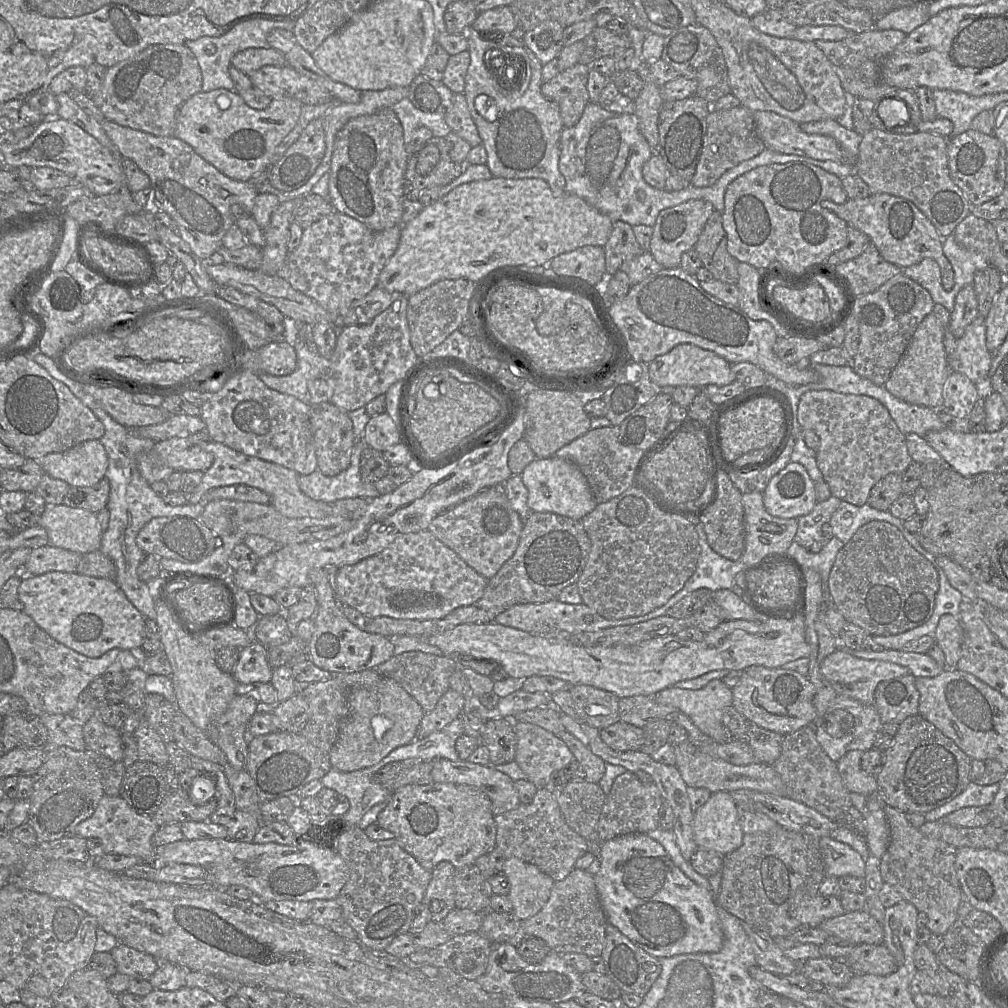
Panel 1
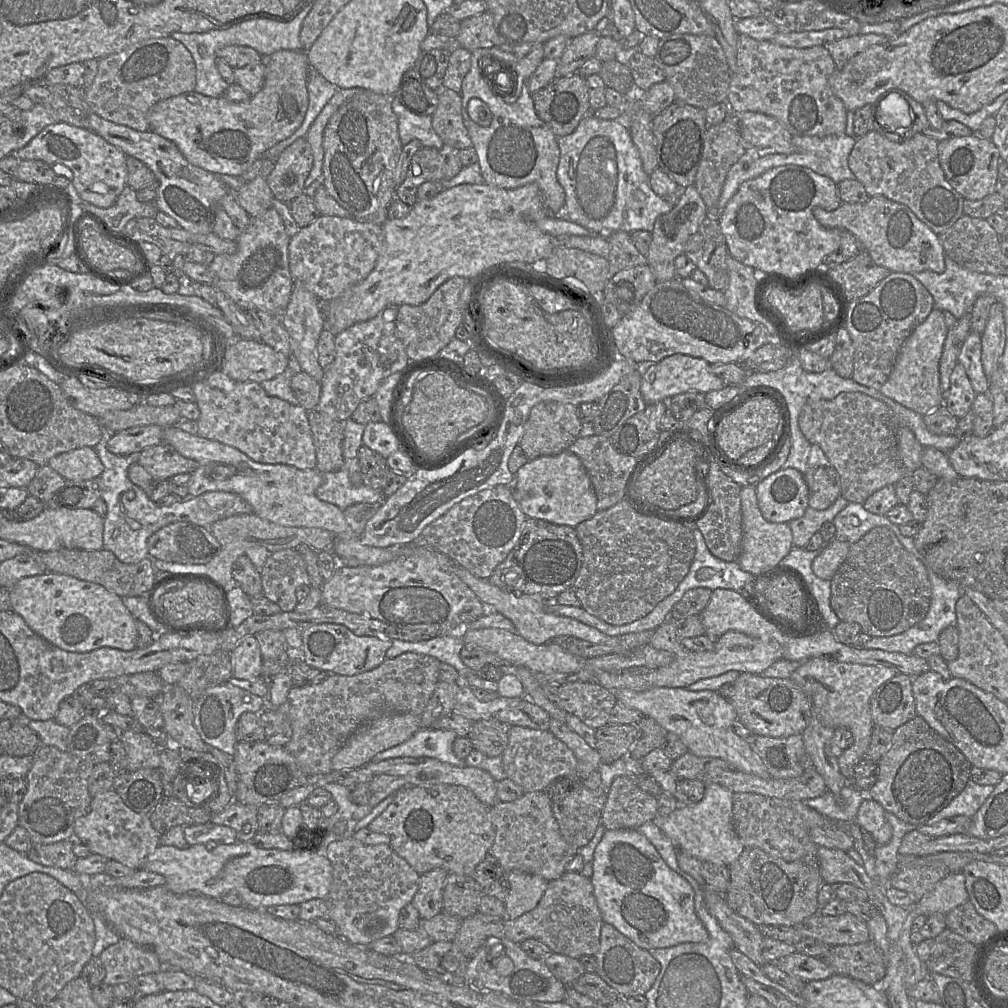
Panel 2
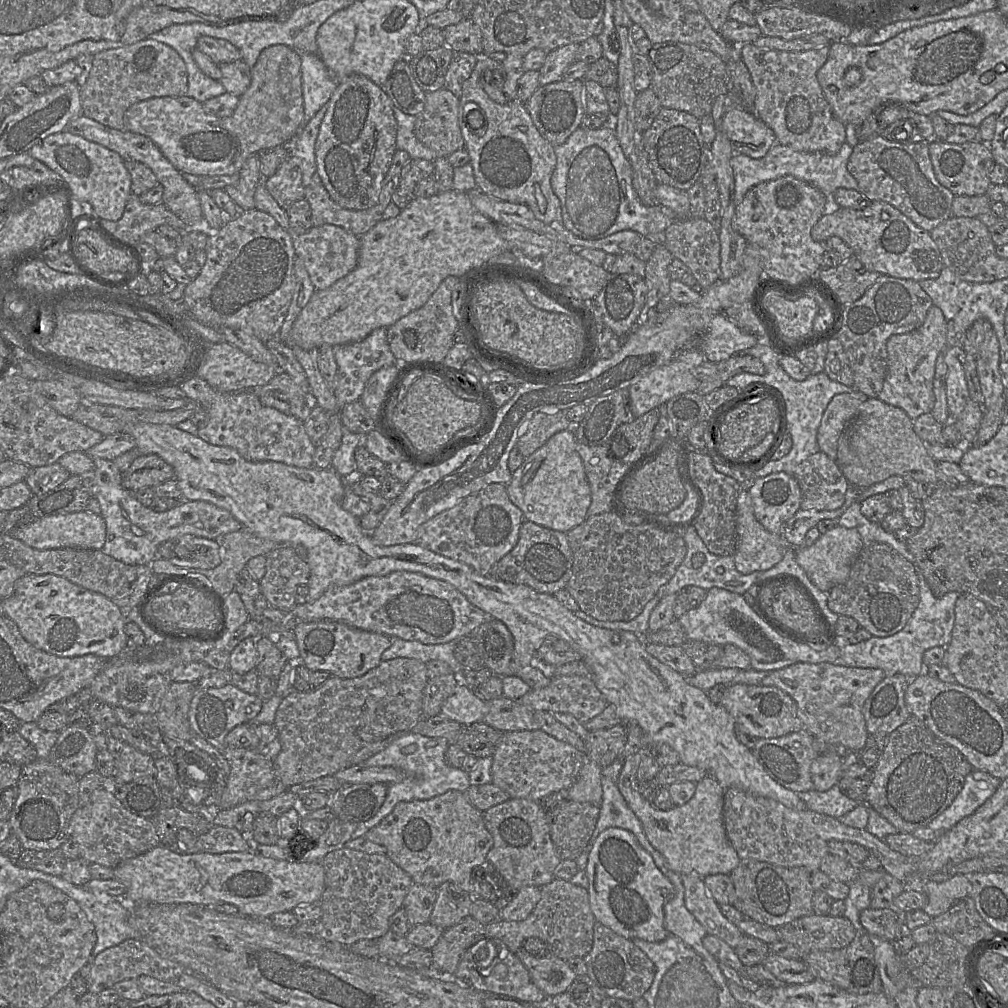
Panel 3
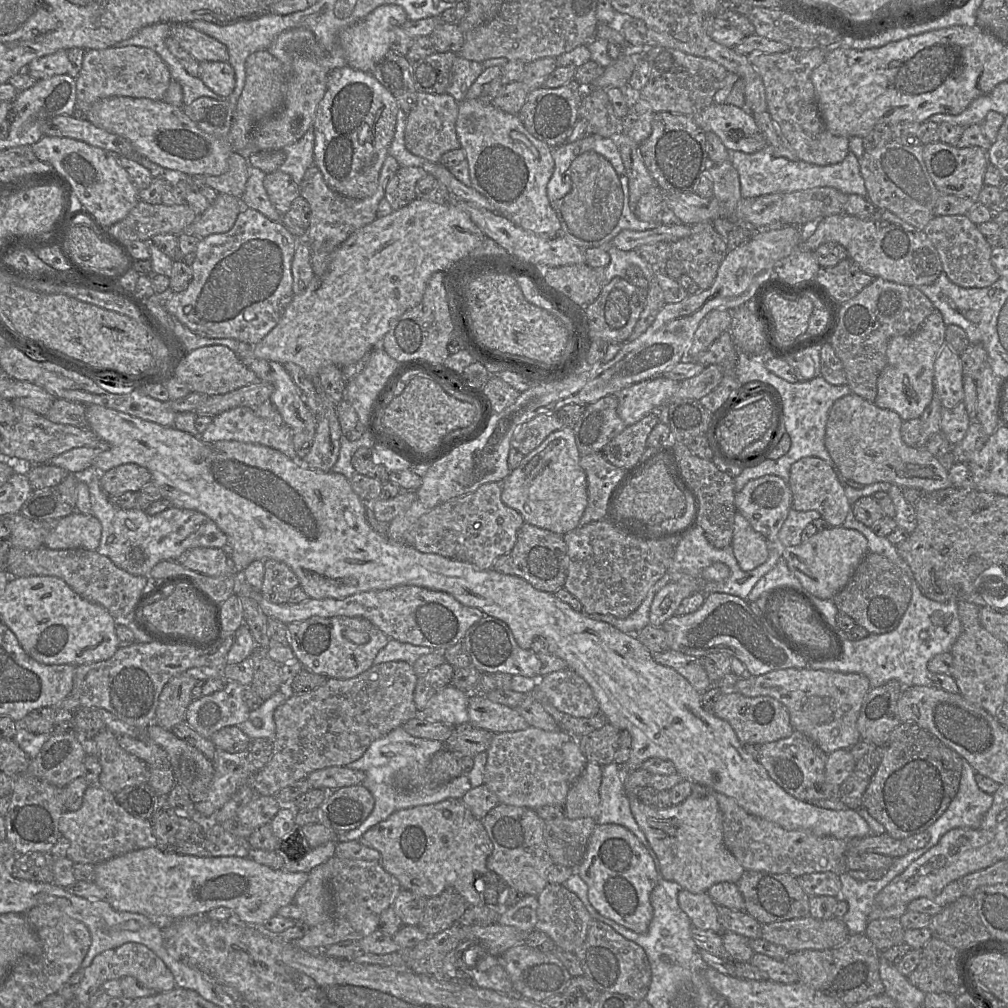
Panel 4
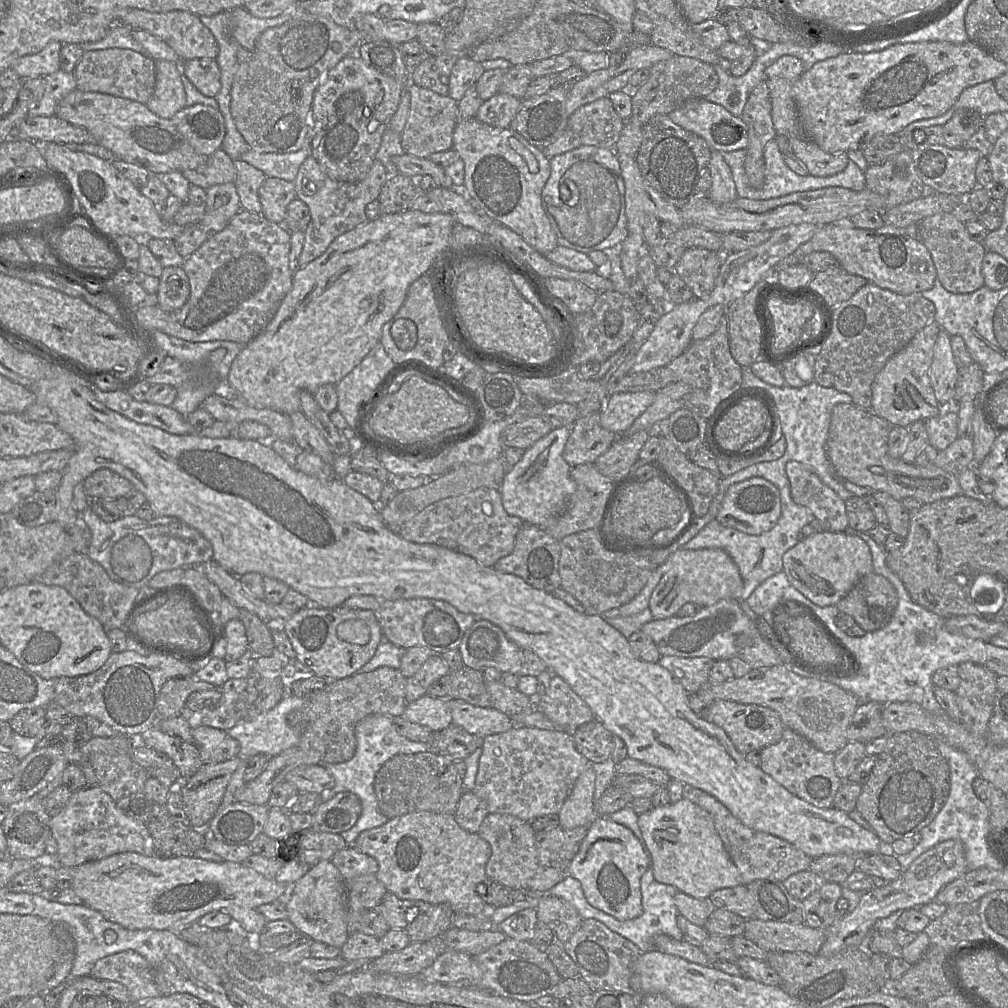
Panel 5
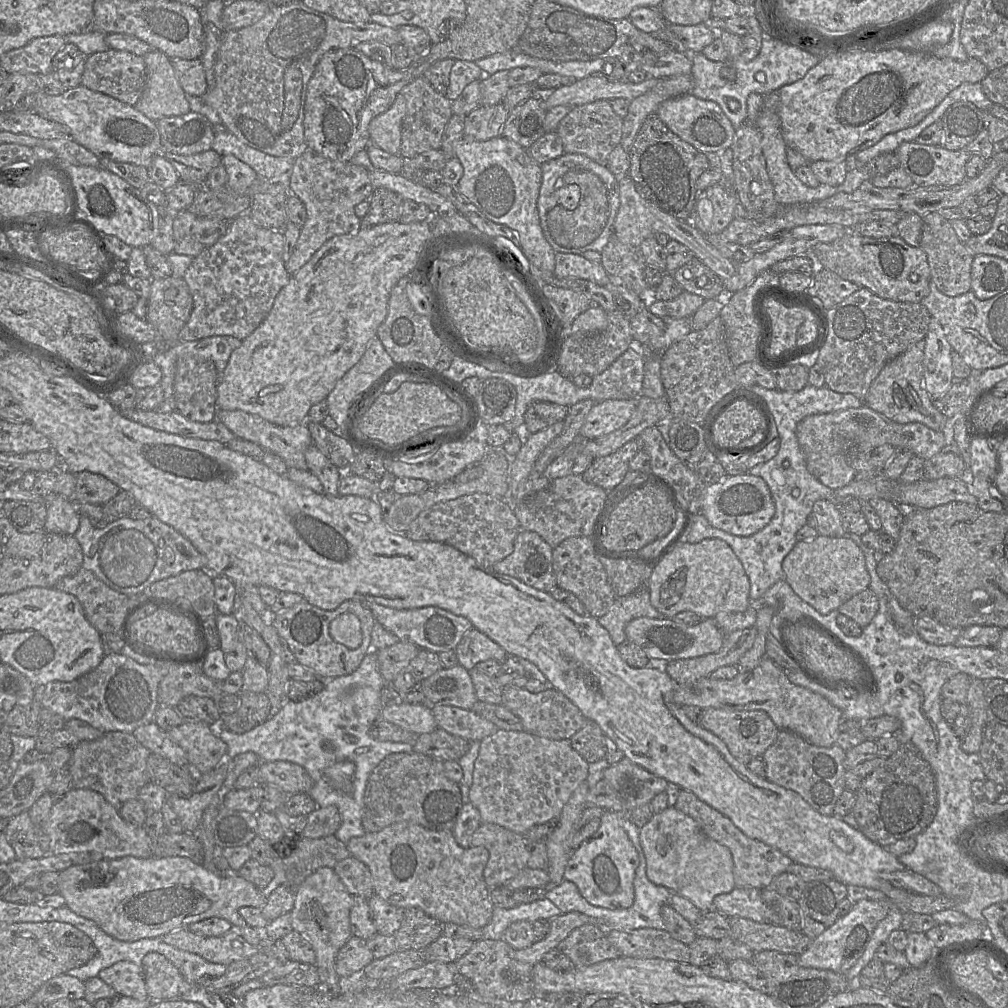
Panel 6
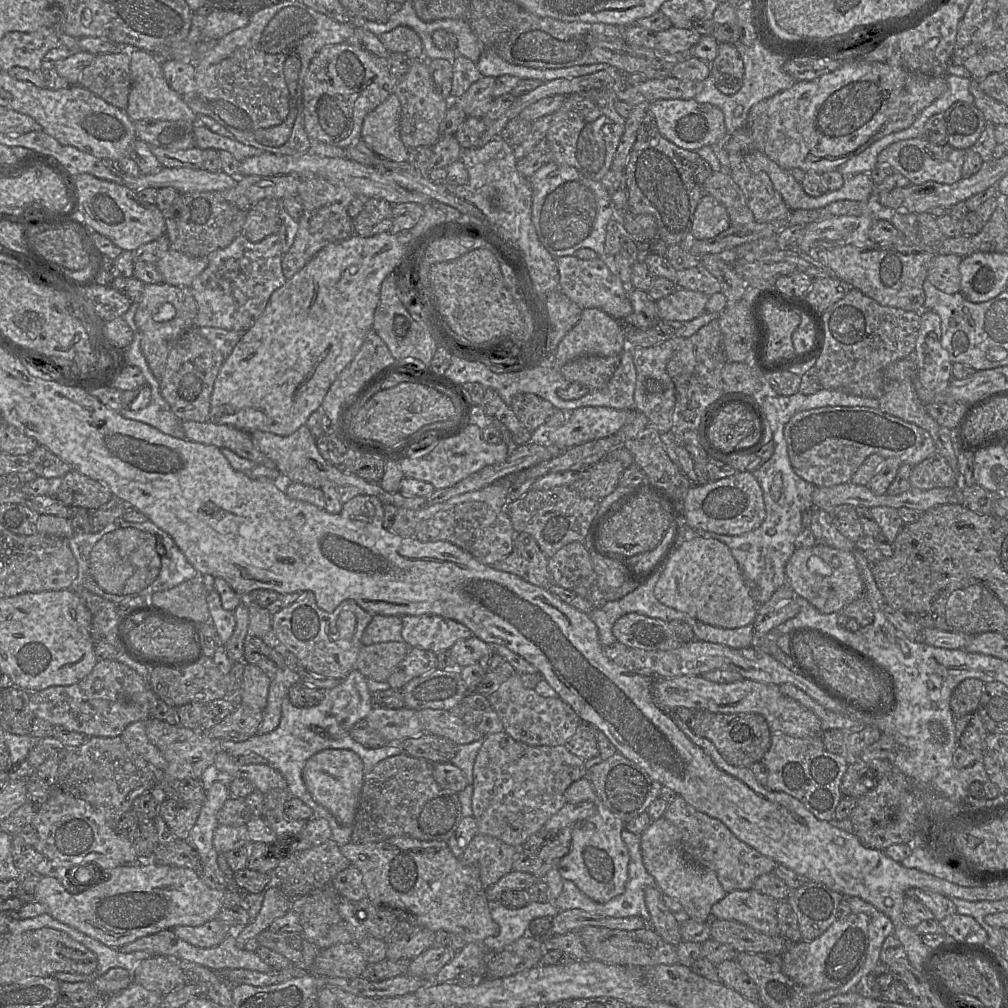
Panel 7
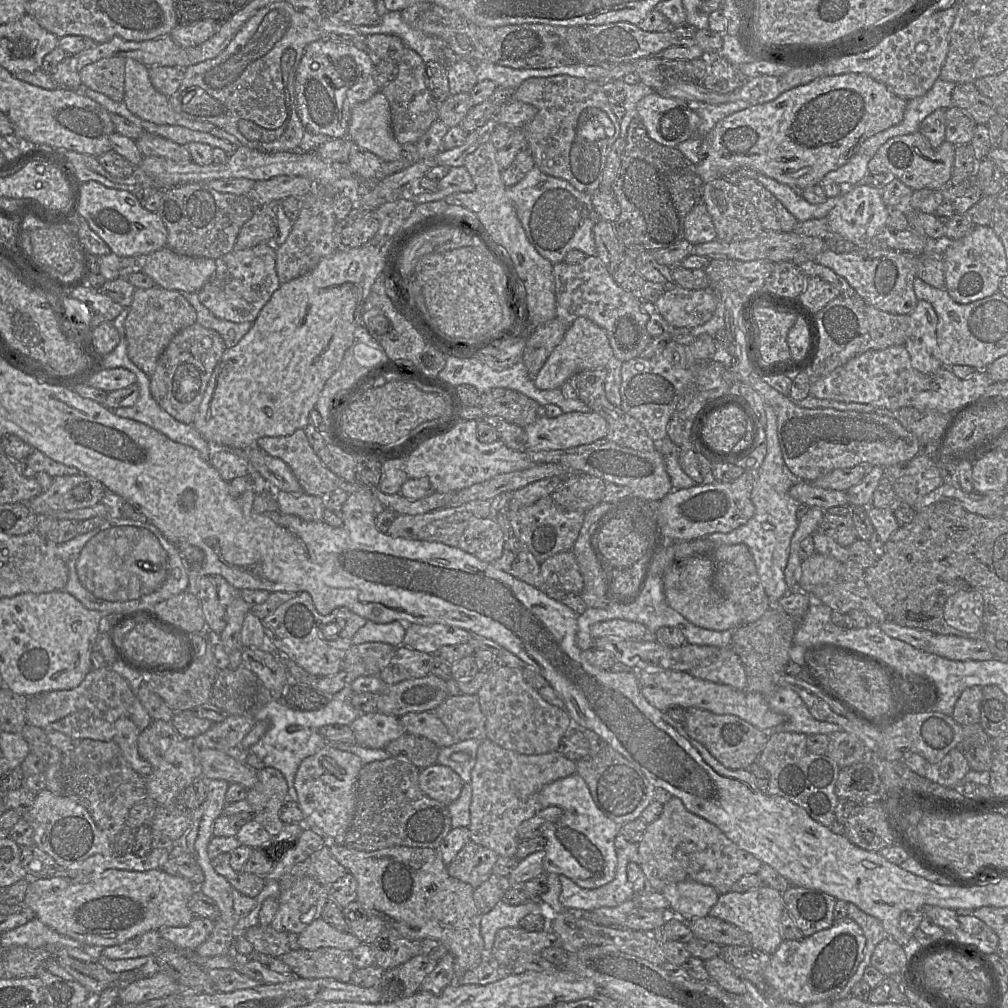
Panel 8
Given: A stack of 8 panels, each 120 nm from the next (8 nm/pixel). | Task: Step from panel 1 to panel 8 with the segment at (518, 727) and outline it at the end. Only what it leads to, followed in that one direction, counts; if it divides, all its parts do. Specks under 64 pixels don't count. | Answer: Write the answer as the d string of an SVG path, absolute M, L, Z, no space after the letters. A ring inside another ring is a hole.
M484 739L477 750L476 763L471 771L470 783L472 785L472 801L470 805L470 825L468 827L470 841L473 841L480 846L494 851L496 854L498 854L499 857L514 857L520 843L520 840L517 836L517 829L523 821L532 818L538 811L542 809L542 805L540 802L540 792L543 787L558 779L571 776L574 773L576 773L576 761L566 758L557 750L545 754L525 755L505 749L489 739Z

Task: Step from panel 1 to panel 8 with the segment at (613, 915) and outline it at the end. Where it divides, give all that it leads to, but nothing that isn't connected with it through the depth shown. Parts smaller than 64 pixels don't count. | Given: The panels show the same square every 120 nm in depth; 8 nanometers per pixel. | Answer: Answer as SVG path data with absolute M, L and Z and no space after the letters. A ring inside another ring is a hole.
M574 773L547 784L540 792L540 802L542 808L558 806L562 810L555 821L546 822L542 826L542 837L547 841L544 871L564 875L585 889L595 889L611 882L617 867L614 842L621 825L597 807L585 780Z

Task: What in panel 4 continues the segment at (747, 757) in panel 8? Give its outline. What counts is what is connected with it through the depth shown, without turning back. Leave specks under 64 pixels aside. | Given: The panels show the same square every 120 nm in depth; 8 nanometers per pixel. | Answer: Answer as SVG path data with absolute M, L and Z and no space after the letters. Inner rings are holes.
M737 692L724 693L712 712L731 725L742 745L763 745L788 738L794 732L787 708L770 696L746 697Z

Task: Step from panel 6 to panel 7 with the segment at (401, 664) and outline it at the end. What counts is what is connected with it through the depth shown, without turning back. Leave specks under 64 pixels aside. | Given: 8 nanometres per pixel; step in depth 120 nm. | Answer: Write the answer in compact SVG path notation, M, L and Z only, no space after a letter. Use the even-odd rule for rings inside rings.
M404 641L361 646L355 669L367 679L385 683L409 650L410 647Z

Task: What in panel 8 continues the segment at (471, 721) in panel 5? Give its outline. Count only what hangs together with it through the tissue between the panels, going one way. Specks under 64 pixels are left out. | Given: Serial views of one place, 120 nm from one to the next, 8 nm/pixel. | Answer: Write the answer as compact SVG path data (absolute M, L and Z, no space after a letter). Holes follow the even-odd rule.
M410 712L399 720L406 734L426 737L439 748L461 742L449 734L446 726L433 712Z

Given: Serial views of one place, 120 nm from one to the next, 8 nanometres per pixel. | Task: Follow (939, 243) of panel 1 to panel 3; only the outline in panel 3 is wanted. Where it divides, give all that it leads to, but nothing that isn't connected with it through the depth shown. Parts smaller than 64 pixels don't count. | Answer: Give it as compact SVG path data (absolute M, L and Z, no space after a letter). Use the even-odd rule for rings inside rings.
M872 201L862 210L840 208L834 213L824 214L812 228L811 236L817 242L825 242L832 236L841 238L853 250L853 255L862 262L867 270L877 272L880 275L919 282L938 278L944 267L941 253L930 233L884 201Z

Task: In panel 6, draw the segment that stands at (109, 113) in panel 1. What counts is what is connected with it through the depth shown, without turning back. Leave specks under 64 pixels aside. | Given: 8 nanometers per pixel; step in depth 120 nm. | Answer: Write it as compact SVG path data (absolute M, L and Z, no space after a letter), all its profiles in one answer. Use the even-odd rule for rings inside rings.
M108 49L86 57L81 85L134 106L141 97L147 81L143 57L128 51Z

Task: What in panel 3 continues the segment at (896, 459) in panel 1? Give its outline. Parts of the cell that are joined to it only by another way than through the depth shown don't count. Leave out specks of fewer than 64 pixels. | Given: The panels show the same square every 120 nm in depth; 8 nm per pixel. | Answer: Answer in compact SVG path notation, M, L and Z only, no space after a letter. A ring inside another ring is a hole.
M860 391L838 394L831 399L817 432L820 451L830 459L836 461L838 440L867 399L868 396Z

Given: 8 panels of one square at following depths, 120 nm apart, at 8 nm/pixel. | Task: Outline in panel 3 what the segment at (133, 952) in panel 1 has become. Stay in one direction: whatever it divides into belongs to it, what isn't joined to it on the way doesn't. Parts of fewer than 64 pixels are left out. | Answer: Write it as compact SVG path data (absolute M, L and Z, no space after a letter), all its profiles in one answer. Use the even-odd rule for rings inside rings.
M127 939L120 944L100 952L91 967L91 985L89 992L99 994L102 990L112 988L116 983L126 979L137 979L141 975L150 976L161 981L172 982L180 975L179 966L163 959L154 949L142 941Z

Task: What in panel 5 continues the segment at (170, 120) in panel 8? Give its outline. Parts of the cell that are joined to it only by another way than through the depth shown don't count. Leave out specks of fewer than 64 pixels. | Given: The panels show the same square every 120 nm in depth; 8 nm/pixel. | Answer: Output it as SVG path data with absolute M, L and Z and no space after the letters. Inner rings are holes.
M155 60L156 83L147 108L161 118L171 119L186 107L186 92L181 80L180 64Z

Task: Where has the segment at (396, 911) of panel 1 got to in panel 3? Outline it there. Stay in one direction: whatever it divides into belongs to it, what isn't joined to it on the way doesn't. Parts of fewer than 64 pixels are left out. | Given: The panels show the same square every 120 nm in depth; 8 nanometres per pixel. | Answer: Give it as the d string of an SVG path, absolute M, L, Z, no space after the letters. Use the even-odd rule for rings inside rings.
M343 847L328 853L321 861L325 870L325 887L319 901L323 929L319 937L345 946L362 939L379 939L389 930L390 917L400 908L412 884L412 878L386 854L367 854Z

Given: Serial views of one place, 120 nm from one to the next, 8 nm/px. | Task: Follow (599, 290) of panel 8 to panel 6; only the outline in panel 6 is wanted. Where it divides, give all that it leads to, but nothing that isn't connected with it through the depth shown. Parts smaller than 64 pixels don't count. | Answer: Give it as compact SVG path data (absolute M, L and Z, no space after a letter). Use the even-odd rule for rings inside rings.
M555 254L555 276L558 278L575 277L590 280L598 285L610 283L609 274L601 263L593 263L580 254Z

